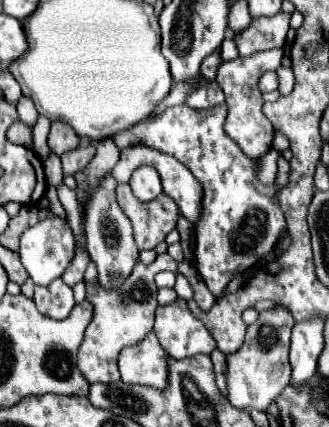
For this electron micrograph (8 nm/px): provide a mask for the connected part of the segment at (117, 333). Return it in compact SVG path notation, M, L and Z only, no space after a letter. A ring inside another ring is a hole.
M165 253L165 255L157 255L157 259L151 265L137 263L129 279L119 287L119 291L105 291L99 283L87 285L87 299L93 303L95 315L91 325L85 331L85 341L79 349L79 369L83 371L89 383L119 381L119 369L117 369L119 351L127 345L137 343L139 339L143 339L143 335L147 335L147 331L153 329L155 307L158 307L155 275L161 271L177 273L177 269L178 263Z

